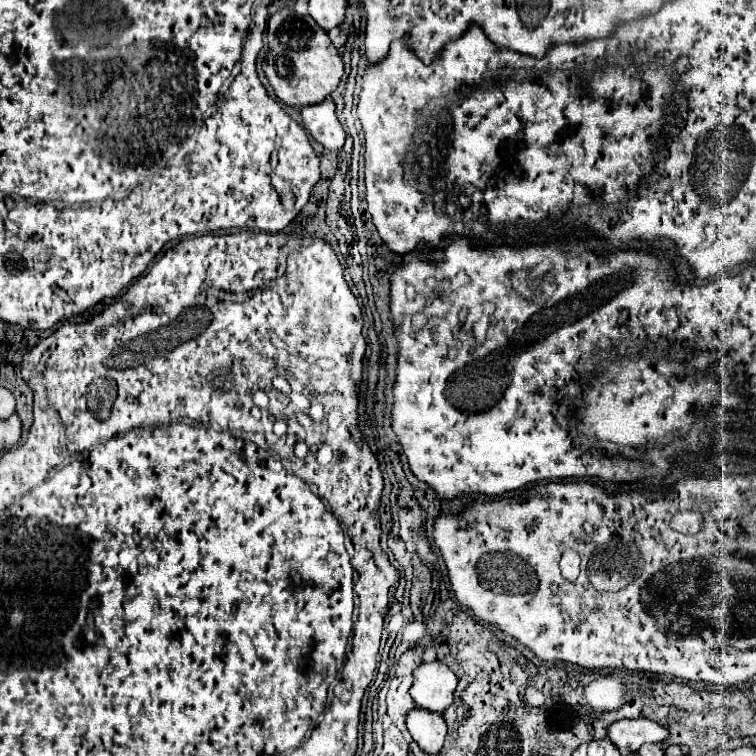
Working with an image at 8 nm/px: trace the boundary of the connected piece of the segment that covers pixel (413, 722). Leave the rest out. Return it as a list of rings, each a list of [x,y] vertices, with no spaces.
[[[414,708],[408,718],[406,726],[416,740],[416,744],[428,752],[428,754],[438,754],[444,746],[444,736],[446,736],[446,722],[440,714]]]

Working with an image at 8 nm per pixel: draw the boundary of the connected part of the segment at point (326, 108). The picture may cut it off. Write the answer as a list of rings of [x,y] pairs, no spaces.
[[[326,98],[320,104],[308,106],[300,110],[304,128],[310,132],[310,136],[320,142],[328,150],[340,150],[344,146],[346,134],[334,114],[334,102],[332,98]]]

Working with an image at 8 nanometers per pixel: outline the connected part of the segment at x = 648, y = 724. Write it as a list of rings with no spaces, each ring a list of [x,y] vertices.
[[[648,718],[618,720],[608,728],[608,738],[620,752],[634,754],[646,742],[664,742],[668,738],[668,728]]]

